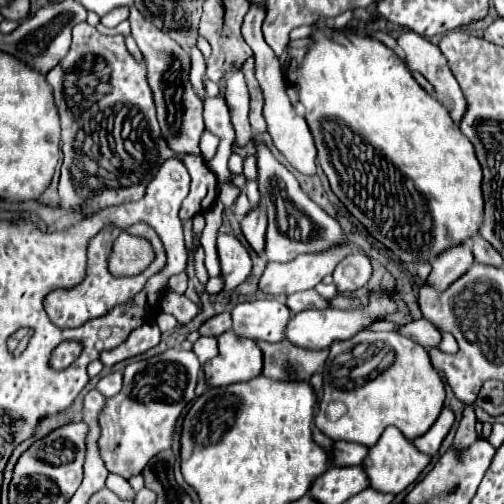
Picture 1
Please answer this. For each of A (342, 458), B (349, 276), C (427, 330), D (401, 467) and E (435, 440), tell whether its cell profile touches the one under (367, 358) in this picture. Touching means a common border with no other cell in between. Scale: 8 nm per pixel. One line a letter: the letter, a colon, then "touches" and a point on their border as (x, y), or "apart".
A: touches (351, 441)
B: apart
C: touches (412, 340)
D: touches (397, 429)
E: touches (431, 426)

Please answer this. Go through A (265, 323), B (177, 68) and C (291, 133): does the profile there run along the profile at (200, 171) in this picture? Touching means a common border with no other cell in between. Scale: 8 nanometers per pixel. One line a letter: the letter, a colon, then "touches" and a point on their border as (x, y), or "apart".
A: apart
B: touches (189, 153)
C: apart

